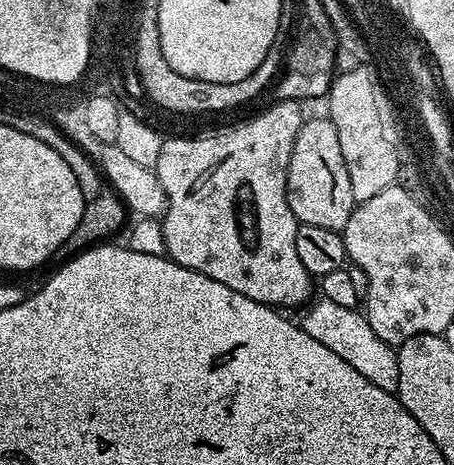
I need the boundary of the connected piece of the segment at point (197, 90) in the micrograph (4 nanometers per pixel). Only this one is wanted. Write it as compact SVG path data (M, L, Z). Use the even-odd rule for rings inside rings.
M143 57L143 61L139 61L139 67L142 69L147 89L150 89L148 95L145 96L150 104L158 105L161 109L192 115L223 113L226 109L235 109L238 105L253 100L275 77L275 69L271 63L257 67L253 75L237 83L205 83L197 79L189 79L185 75L177 75L177 71L173 71L173 67L169 67L169 63L165 63L163 57Z

